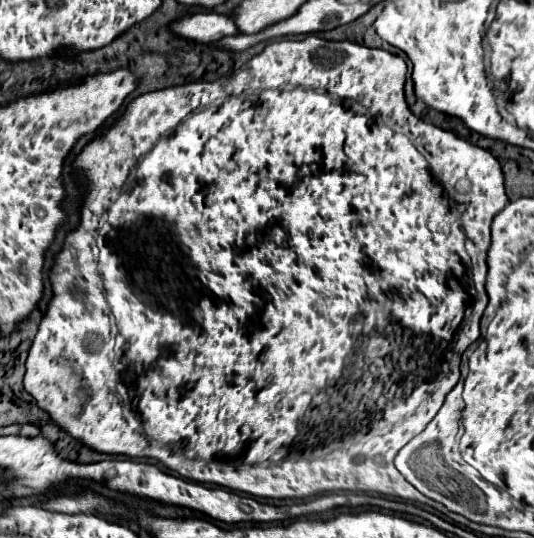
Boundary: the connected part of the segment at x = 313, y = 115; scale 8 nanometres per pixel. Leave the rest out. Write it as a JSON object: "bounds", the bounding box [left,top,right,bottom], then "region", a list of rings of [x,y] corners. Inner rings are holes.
{"bounds":[24,34,508,508],"region":[[[312,34],[304,40],[272,42],[262,54],[244,64],[238,74],[248,74],[248,82],[244,82],[244,86],[254,90],[244,90],[238,96],[229,96],[226,92],[229,76],[224,76],[213,82],[188,82],[134,98],[126,106],[124,114],[104,134],[88,142],[72,162],[80,192],[84,194],[84,204],[78,226],[68,234],[76,234],[76,230],[80,230],[80,234],[88,238],[88,220],[98,222],[98,236],[94,242],[102,242],[106,246],[102,254],[108,252],[108,260],[104,256],[98,270],[90,242],[66,242],[68,234],[62,250],[54,256],[54,266],[50,270],[52,300],[48,302],[38,334],[32,342],[24,376],[24,388],[36,398],[38,406],[46,410],[72,438],[78,438],[96,452],[154,458],[186,480],[196,480],[200,484],[218,484],[256,498],[308,498],[320,492],[338,490],[376,492],[438,508],[440,504],[418,492],[398,472],[394,456],[437,414],[444,396],[460,379],[462,352],[480,336],[480,320],[488,303],[486,258],[491,244],[492,220],[508,204],[508,196],[504,188],[504,172],[488,150],[478,148],[448,130],[427,124],[410,112],[404,98],[406,72],[408,66],[398,54],[368,48],[350,40],[330,42]],[[94,182],[102,182],[102,186],[96,188]],[[459,204],[466,204],[466,212],[458,212]],[[102,278],[102,288],[126,286],[126,290],[118,292],[120,298],[106,294],[108,306],[104,302],[104,294],[100,294]],[[110,314],[114,316],[118,334],[112,326]],[[212,462],[226,462],[230,470],[210,470],[210,466],[214,466]]]}

